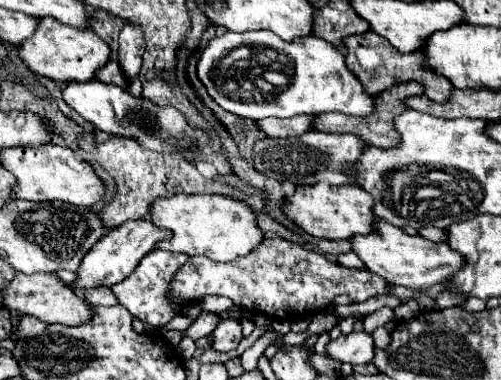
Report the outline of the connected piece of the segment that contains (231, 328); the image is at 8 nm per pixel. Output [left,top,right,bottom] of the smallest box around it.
[212,319,242,351]

